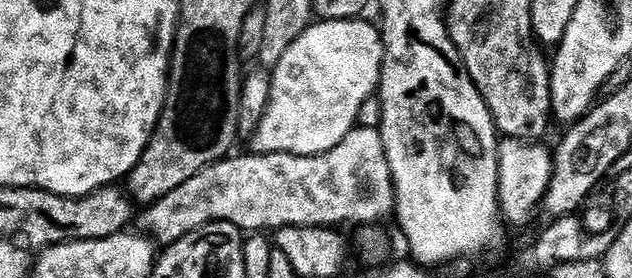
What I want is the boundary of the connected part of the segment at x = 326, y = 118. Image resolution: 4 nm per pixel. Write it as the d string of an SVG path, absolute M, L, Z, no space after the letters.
M349 18L348 20L318 20L311 24L305 32L300 36L298 40L295 41L294 44L287 50L287 54L284 55L283 59L280 60L278 66L273 67L272 77L270 80L270 96L269 96L269 105L266 107L265 115L259 122L256 131L252 136L252 141L254 141L254 146L252 146L253 153L256 154L295 154L296 156L312 156L313 154L327 154L329 150L332 148L336 148L340 143L345 142L346 138L355 130L355 128L359 125L358 117L362 114L362 109L366 106L366 101L369 100L370 97L377 95L379 93L380 87L382 85L382 65L386 60L386 46L382 42L382 32L381 29L377 25L374 26L370 22L362 22L366 20L359 20L358 18Z

